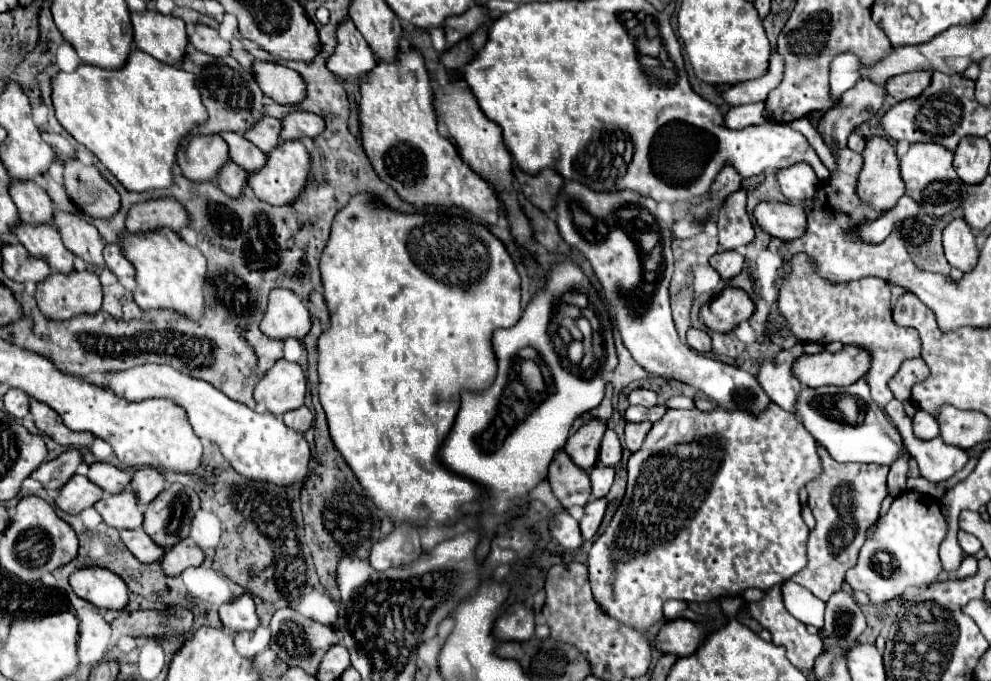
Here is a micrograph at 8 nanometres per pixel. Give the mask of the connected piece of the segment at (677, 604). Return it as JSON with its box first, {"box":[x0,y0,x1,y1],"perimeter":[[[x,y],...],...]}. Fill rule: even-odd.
{"box":[664,600,687,619],"perimeter":[[[669,600],[664,603],[664,617],[667,619],[675,618],[687,609],[687,603],[680,600]]]}

